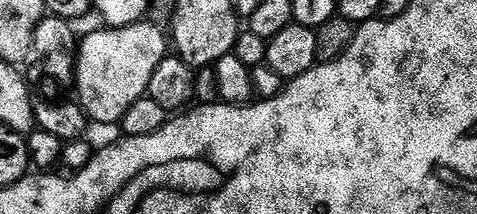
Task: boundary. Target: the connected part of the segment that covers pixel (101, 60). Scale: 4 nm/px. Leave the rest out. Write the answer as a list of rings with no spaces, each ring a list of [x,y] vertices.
[[[140,22],[124,28],[104,27],[103,32],[91,32],[80,44],[77,44],[77,55],[74,57],[73,74],[75,74],[75,92],[77,103],[87,114],[88,121],[99,124],[118,125],[134,103],[147,95],[147,86],[153,70],[168,55],[169,40],[155,24]]]

